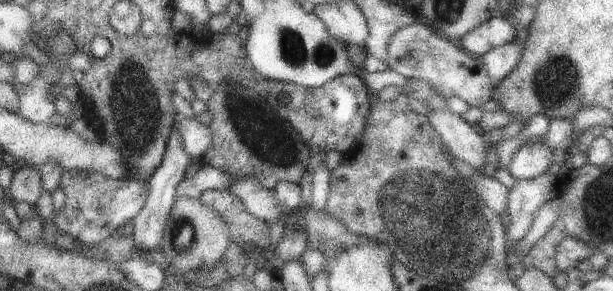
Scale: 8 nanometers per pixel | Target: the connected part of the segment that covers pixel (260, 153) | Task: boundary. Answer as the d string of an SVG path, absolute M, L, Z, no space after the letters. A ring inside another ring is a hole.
M222 82L205 103L212 114L209 128L213 136L212 145L202 159L206 165L228 172L232 177L254 178L266 190L275 191L280 182L300 183L314 152L264 100L248 88Z

